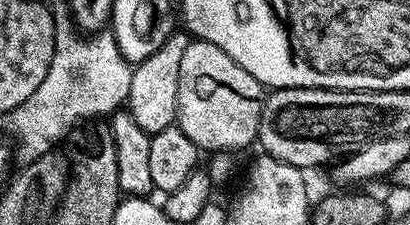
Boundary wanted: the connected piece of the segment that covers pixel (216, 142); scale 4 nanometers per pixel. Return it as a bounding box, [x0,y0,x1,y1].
[176,39,264,153]

